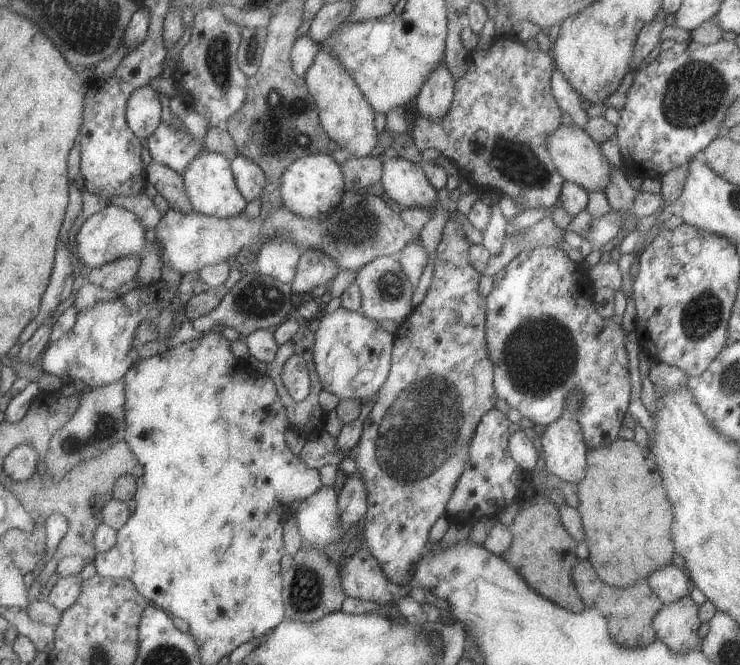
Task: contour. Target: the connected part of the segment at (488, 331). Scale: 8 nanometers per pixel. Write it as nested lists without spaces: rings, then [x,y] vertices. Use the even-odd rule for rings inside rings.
[[[535,247],[527,252],[518,252],[497,274],[492,276],[492,289],[485,297],[485,338],[487,340],[487,354],[493,365],[493,388],[498,398],[502,398],[510,406],[511,409],[517,410],[521,416],[525,416],[534,424],[548,425],[555,422],[557,418],[567,414],[564,411],[565,398],[571,392],[579,392],[581,394],[581,404],[579,404],[578,412],[575,412],[575,420],[581,428],[583,440],[589,450],[598,449],[599,446],[607,446],[609,442],[613,442],[618,437],[621,428],[621,420],[625,414],[627,404],[629,402],[629,371],[627,370],[627,352],[624,348],[626,333],[611,318],[601,318],[593,308],[594,288],[587,278],[588,270],[582,267],[580,263],[569,260],[567,254],[561,248],[553,247]]]

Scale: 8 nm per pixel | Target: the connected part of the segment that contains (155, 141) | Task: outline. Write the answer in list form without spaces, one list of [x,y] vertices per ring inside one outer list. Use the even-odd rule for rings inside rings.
[[[162,122],[157,132],[148,138],[151,157],[157,164],[169,166],[181,176],[187,172],[191,162],[206,150],[206,143],[195,140],[187,129],[179,130]]]

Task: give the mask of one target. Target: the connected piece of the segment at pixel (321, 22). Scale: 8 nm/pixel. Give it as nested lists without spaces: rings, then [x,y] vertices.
[[[353,1],[325,3],[312,19],[308,35],[313,38],[315,44],[323,44],[323,41],[341,27],[351,14],[353,14]]]

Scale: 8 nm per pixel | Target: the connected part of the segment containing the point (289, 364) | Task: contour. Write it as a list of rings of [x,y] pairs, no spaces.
[[[293,354],[285,362],[281,378],[283,378],[283,384],[285,384],[287,392],[289,392],[289,396],[295,402],[306,399],[312,392],[309,370],[301,354]]]

